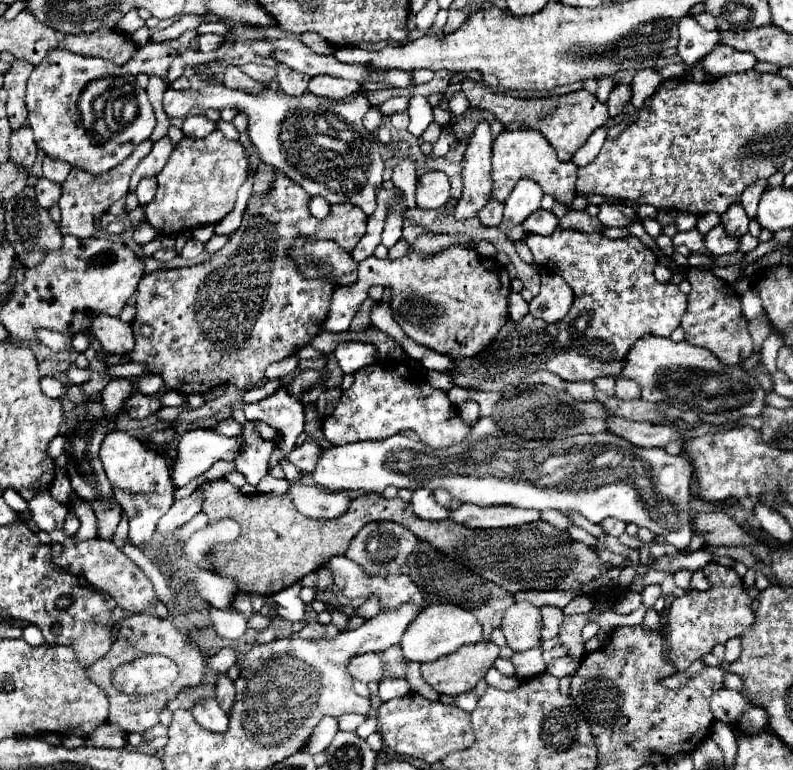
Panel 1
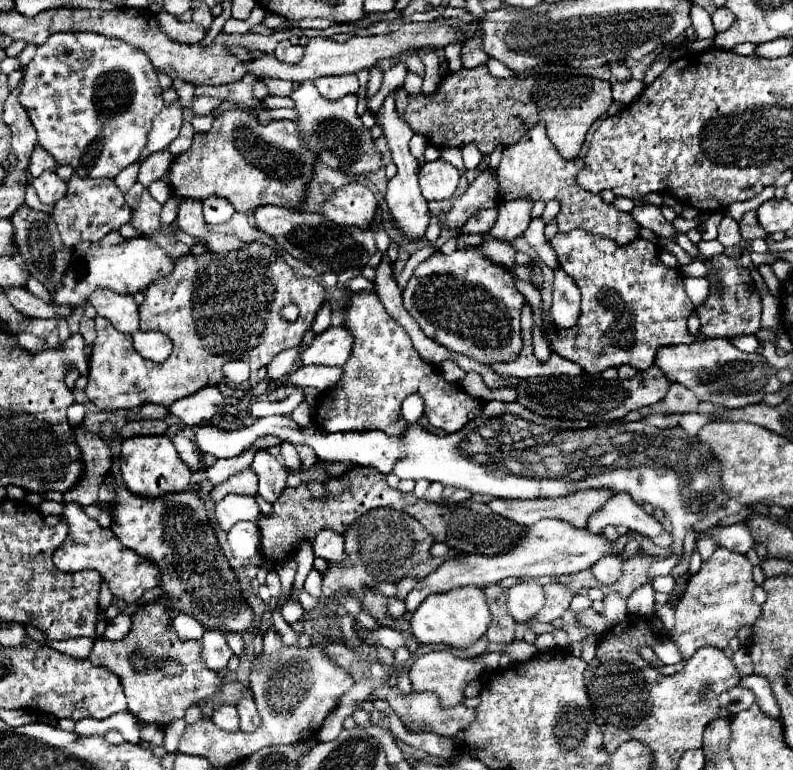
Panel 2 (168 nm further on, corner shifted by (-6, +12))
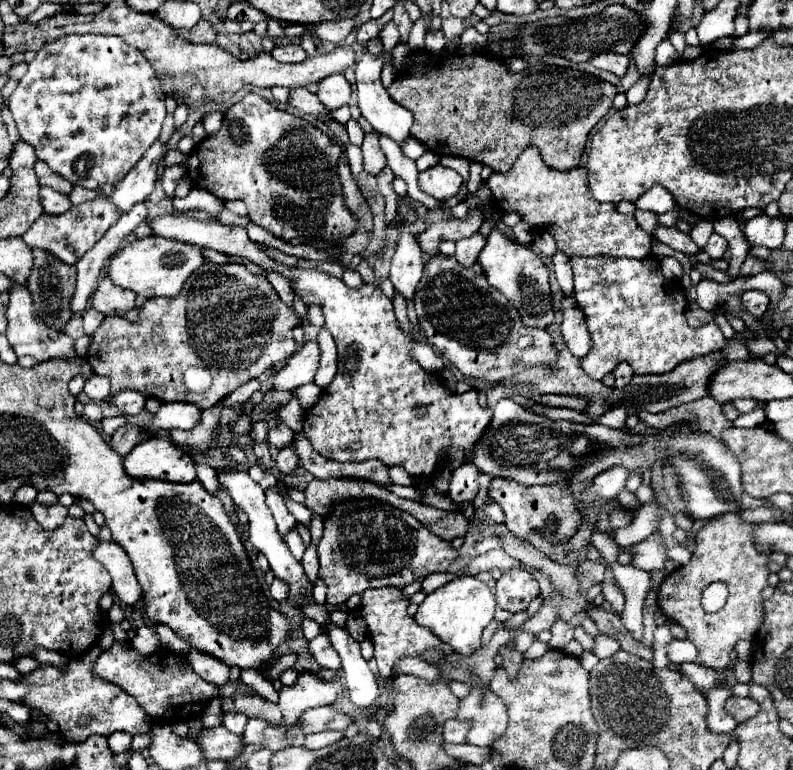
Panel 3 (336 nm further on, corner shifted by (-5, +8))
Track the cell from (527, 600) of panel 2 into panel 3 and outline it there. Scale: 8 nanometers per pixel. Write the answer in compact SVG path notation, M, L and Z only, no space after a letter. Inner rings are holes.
M526 568L506 570L496 580L496 586L494 586L496 602L512 614L516 614L520 610L526 610L530 600L536 598L538 594L540 594L538 582Z

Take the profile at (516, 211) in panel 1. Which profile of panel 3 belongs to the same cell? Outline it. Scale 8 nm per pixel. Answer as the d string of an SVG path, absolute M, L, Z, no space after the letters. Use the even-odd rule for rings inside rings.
M492 230L484 250L478 256L478 262L482 266L486 280L492 284L492 288L502 292L508 298L508 302L518 310L524 326L546 328L548 324L552 324L554 310L552 310L552 296L550 296L552 292L548 284L550 272L538 254L528 250L528 246L520 246L508 240L498 230Z

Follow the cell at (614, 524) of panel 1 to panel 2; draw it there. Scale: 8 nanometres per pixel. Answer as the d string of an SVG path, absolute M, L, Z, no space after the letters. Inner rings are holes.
M625 492L611 496L611 500L607 500L607 504L599 508L597 512L593 512L587 520L587 528L597 534L601 534L603 526L607 524L613 524L613 526L623 524L629 530L645 534L645 536L657 536L663 532L663 526L643 508L637 508L633 500L625 496Z

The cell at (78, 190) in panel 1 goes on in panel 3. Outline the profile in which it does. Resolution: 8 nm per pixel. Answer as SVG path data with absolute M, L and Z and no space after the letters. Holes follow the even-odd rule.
M100 196L100 198L84 202L80 206L72 206L68 212L64 212L60 216L42 214L40 220L36 220L36 224L32 224L32 228L28 228L28 232L22 236L22 240L30 248L40 248L40 250L50 252L64 264L76 264L108 232L108 228L118 222L118 218L120 218L120 212L116 212L116 208L112 208L112 202L108 200L108 196Z

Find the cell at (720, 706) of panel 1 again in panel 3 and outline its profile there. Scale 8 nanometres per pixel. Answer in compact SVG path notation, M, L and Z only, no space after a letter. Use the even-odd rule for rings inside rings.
M732 696L728 698L728 704L726 704L726 712L736 720L736 722L746 722L750 720L752 716L756 716L758 712L758 704L752 700L752 698L738 698L738 696Z

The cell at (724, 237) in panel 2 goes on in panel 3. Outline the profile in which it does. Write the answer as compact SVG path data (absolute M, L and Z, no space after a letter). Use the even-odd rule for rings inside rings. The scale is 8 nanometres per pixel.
M714 232L714 234L710 236L710 240L708 240L708 244L704 246L704 252L706 252L710 258L720 260L720 258L724 256L726 248L728 248L728 242L726 242L720 234L716 234L716 232Z

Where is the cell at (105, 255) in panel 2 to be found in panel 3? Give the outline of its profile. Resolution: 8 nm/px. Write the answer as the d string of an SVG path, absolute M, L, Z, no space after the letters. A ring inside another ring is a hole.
M148 236L148 238L134 240L120 254L116 254L110 264L108 276L112 278L112 282L124 288L130 288L132 292L142 294L146 298L154 298L154 296L172 298L172 296L178 296L178 292L182 290L182 284L200 264L204 264L204 260L206 260L204 248L200 246L162 238L162 236Z

